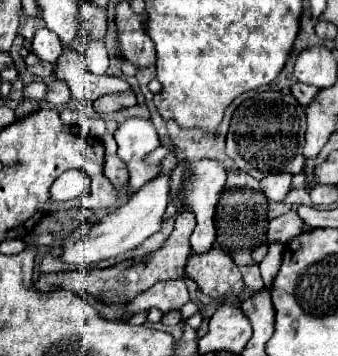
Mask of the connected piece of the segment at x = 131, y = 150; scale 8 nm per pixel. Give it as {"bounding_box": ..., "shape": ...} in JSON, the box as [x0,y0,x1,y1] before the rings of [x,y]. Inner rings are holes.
{"bounding_box":[114,118,160,192],"shape":[[[128,118],[114,132],[118,144],[118,156],[130,170],[130,192],[136,192],[142,184],[158,174],[156,166],[146,166],[144,156],[160,146],[160,138],[150,120]]]}

